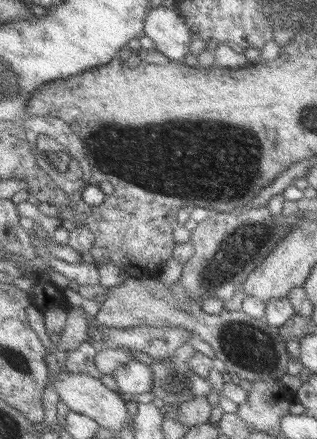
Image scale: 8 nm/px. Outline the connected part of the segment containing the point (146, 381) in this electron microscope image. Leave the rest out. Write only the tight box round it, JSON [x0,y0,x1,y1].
[113,360,153,396]

